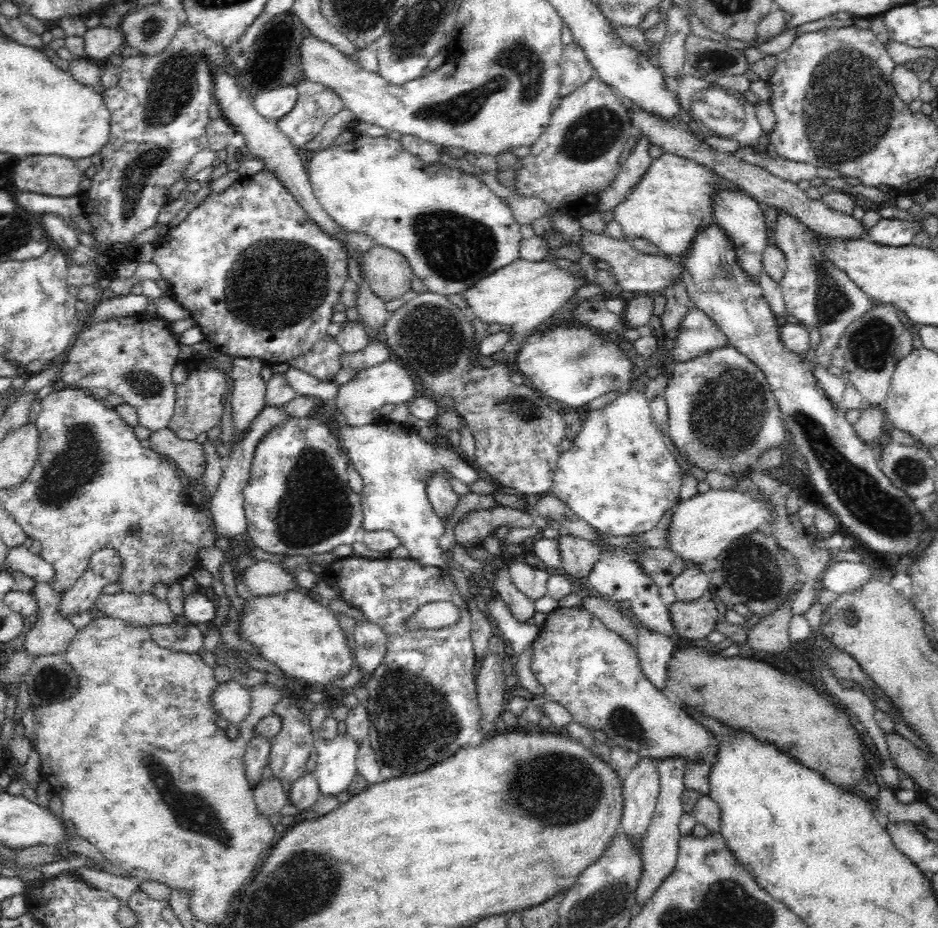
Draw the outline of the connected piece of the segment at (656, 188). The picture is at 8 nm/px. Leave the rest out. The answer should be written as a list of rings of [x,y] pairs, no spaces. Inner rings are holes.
[[[664,153],[652,160],[638,185],[626,194],[626,198],[612,212],[624,229],[627,240],[645,238],[658,247],[660,254],[678,259],[686,254],[686,250],[690,250],[698,232],[714,221],[712,196],[720,188],[734,190],[738,186],[693,160]]]

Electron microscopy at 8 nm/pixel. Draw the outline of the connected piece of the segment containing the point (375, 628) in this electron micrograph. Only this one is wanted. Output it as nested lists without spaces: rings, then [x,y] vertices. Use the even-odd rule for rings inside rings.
[[[357,619],[350,634],[354,640],[355,662],[363,676],[368,678],[386,658],[387,636],[377,624]]]

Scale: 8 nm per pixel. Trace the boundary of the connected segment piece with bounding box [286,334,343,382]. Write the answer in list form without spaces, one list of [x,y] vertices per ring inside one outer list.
[[[326,334],[312,346],[312,350],[308,350],[298,358],[292,358],[286,365],[308,373],[319,381],[333,382],[336,374],[341,370],[339,362],[342,353],[338,341]]]

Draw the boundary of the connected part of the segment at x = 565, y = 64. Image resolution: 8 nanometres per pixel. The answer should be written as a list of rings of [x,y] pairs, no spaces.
[[[574,42],[564,45],[560,65],[562,76],[558,97],[561,98],[586,84],[592,78],[592,72],[595,69],[585,55],[584,49]]]

